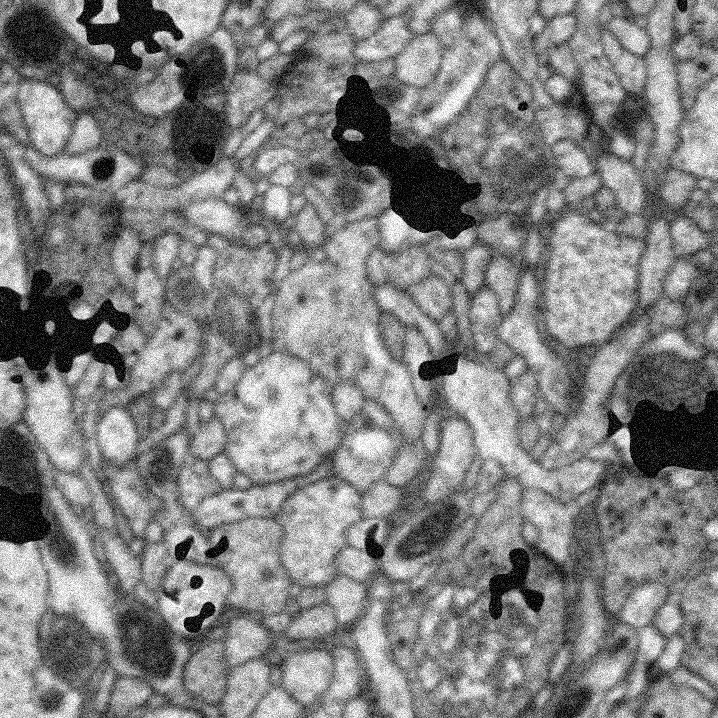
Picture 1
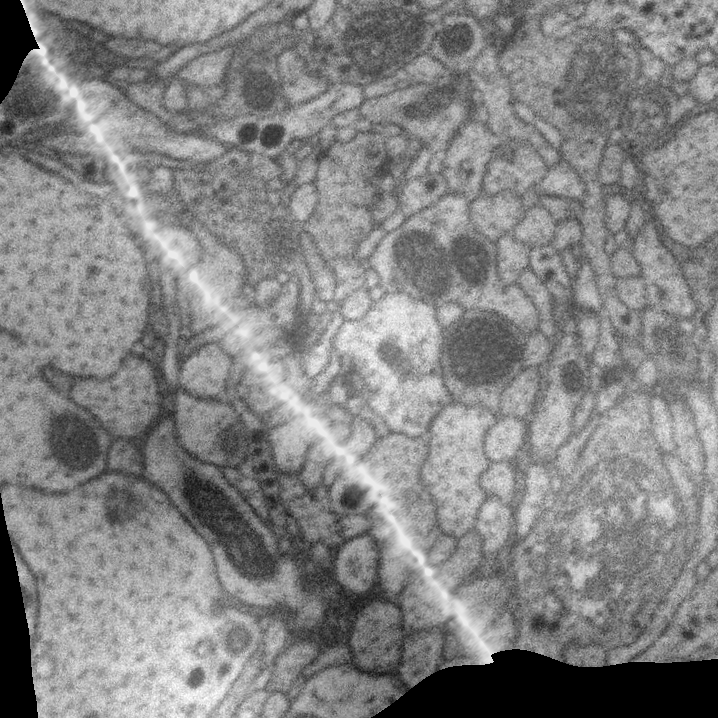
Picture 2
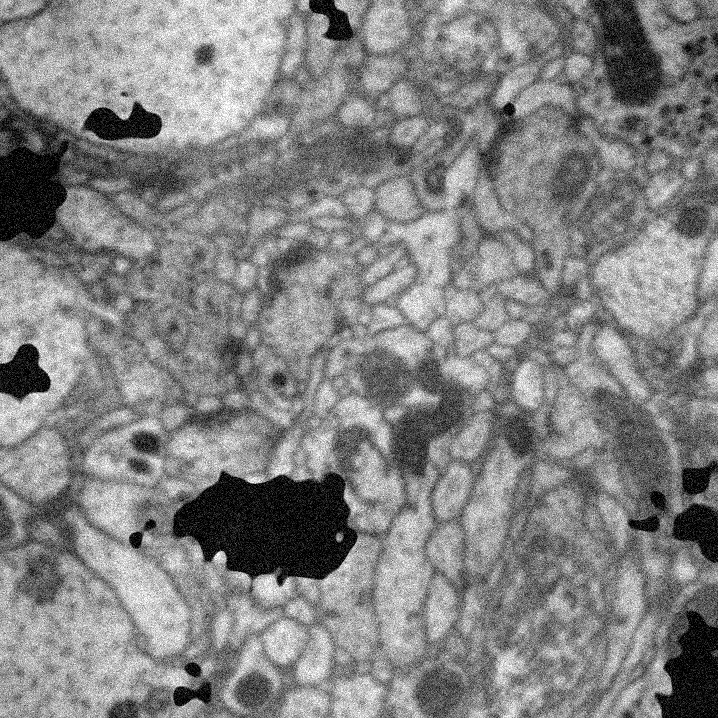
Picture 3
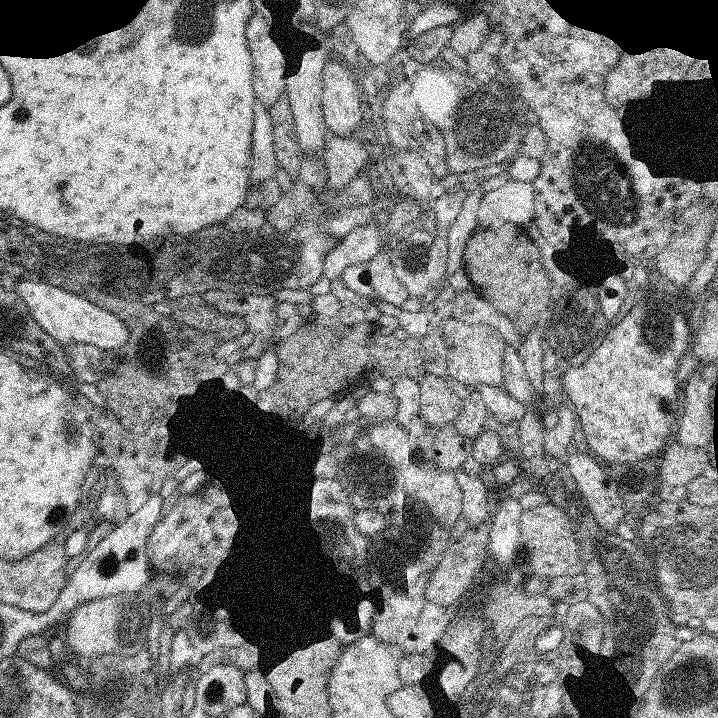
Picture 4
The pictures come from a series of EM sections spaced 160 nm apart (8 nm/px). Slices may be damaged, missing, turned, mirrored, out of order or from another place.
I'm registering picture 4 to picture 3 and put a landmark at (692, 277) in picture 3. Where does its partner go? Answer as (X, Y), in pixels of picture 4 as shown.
(656, 393)

